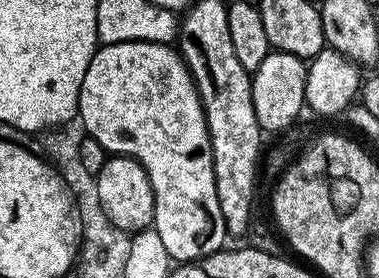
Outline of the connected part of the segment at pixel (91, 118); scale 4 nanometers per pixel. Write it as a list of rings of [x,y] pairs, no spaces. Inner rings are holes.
[[[119,41],[100,45],[91,58],[91,66],[87,66],[87,74],[83,74],[77,116],[88,139],[99,142],[99,146],[110,153],[138,160],[143,170],[147,170],[147,178],[155,194],[151,228],[158,232],[170,261],[201,260],[226,247],[227,233],[223,210],[219,210],[219,194],[215,194],[215,170],[205,111],[189,68],[176,47],[151,41]]]

